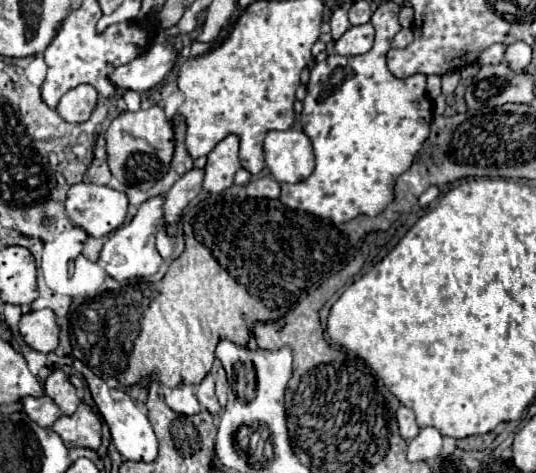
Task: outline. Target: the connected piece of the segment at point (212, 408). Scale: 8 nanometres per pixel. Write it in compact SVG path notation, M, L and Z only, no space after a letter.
M211 374L195 388L195 396L197 396L197 400L201 402L201 406L209 414L213 414L213 416L221 414L221 406L219 406L217 396L215 396L215 384L213 384L213 376Z

